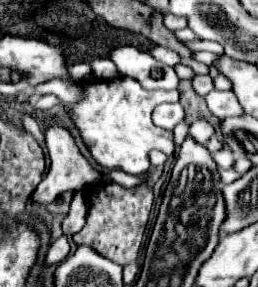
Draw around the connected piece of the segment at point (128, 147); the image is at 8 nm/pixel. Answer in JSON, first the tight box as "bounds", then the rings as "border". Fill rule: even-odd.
{"bounds":[59,77,179,175],"border":[[[115,77],[109,81],[89,81],[81,89],[81,99],[77,103],[59,103],[73,125],[77,127],[83,143],[87,145],[93,161],[105,169],[121,169],[131,175],[141,175],[147,169],[141,169],[141,157],[147,157],[151,149],[159,149],[165,155],[173,153],[173,133],[151,123],[151,111],[159,103],[179,101],[179,91],[145,91],[131,77]],[[73,113],[83,113],[73,117]],[[141,151],[147,151],[141,155]]]}

